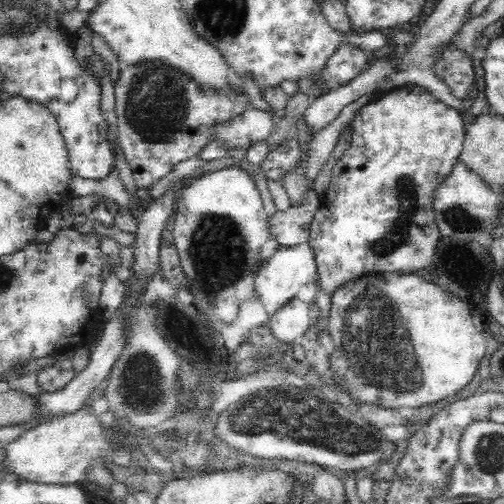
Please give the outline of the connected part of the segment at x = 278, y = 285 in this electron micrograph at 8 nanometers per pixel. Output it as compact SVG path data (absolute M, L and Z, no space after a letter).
M299 243L297 246L281 247L262 264L257 272L253 292L257 294L260 304L266 309L268 319L272 318L278 310L281 310L295 296L305 295L316 284L317 266L314 251L307 243Z

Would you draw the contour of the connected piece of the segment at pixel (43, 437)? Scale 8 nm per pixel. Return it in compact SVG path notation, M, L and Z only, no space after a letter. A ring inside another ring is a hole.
M84 406L76 412L54 417L44 424L26 430L14 442L4 448L4 466L14 476L35 483L79 484L85 472L112 452L112 443L104 435L102 421L94 413L92 406Z

